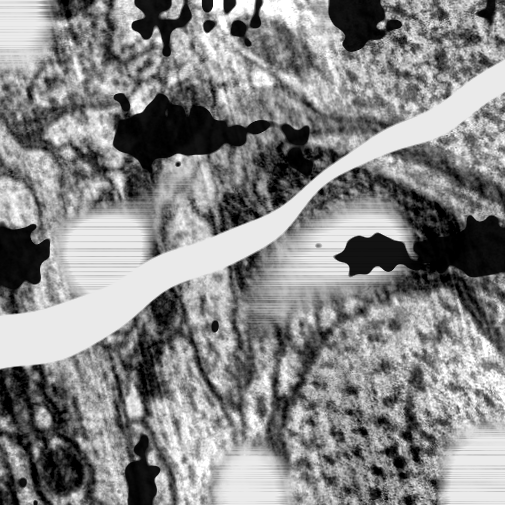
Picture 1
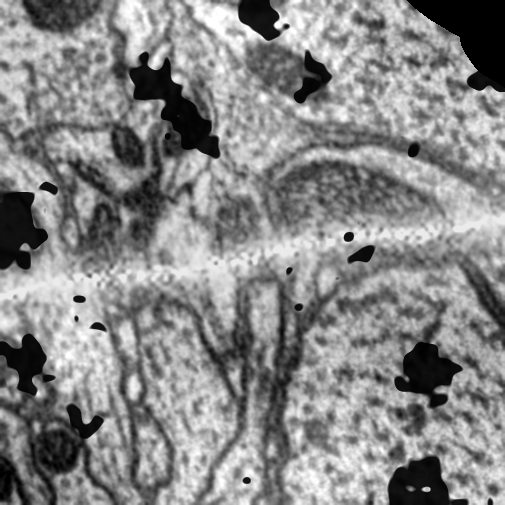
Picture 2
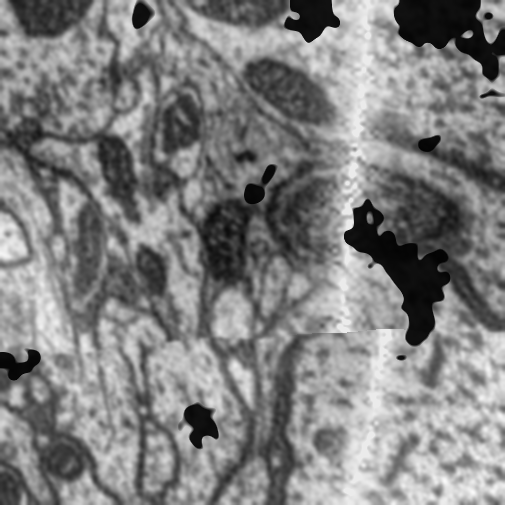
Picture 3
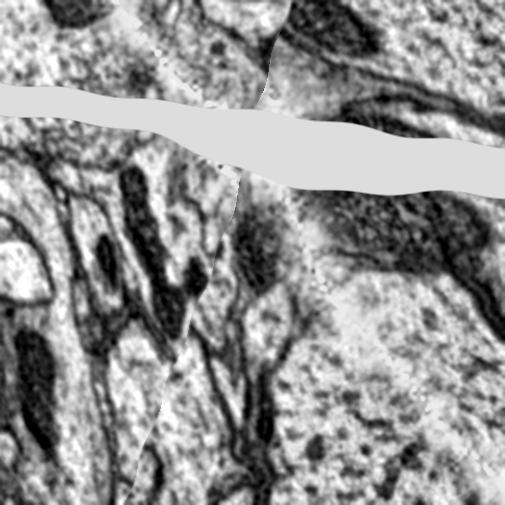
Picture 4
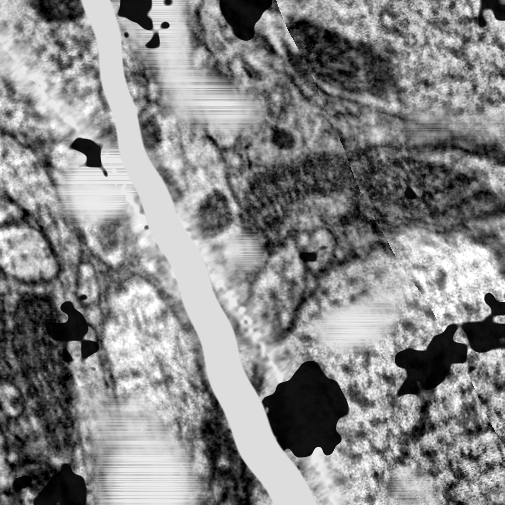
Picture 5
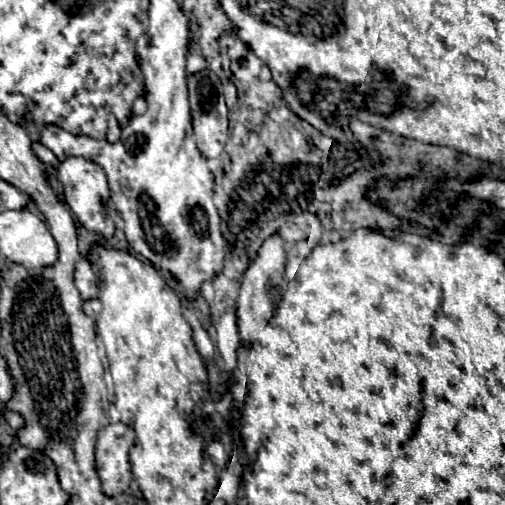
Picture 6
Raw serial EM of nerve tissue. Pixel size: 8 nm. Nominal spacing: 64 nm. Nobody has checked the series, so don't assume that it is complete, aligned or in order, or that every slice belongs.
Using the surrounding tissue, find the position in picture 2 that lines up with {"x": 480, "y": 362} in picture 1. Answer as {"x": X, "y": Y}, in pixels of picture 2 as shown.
{"x": 481, "y": 342}

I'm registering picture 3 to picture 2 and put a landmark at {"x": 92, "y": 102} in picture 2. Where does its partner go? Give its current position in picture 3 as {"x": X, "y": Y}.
{"x": 78, "y": 113}

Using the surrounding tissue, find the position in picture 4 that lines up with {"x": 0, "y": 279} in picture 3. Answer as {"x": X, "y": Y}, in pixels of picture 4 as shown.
{"x": 19, "y": 322}

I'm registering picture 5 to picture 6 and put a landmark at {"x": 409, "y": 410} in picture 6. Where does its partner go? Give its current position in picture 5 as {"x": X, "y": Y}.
{"x": 415, "y": 422}

